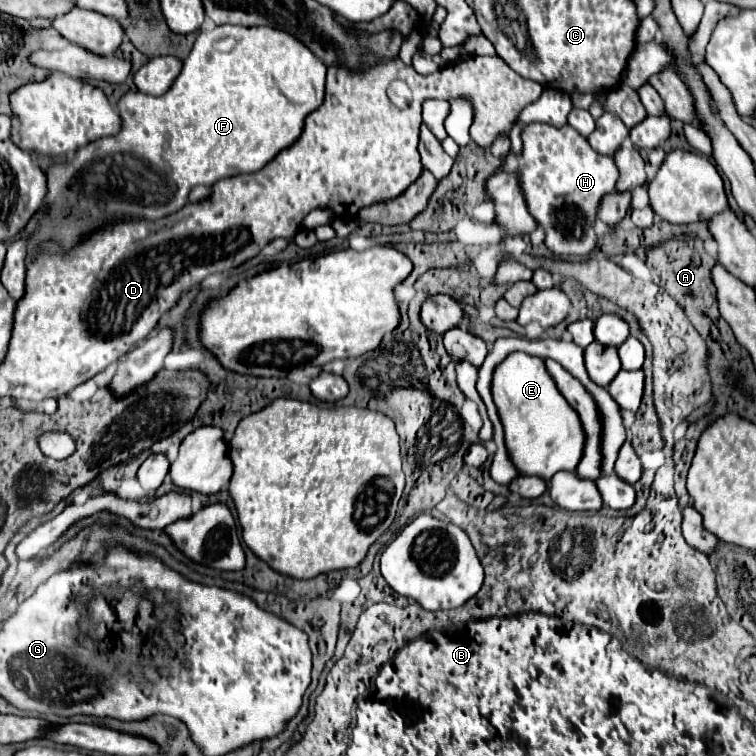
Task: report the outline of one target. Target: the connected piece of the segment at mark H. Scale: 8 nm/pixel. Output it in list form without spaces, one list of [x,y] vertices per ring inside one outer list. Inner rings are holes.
[[[529,123],[523,131],[523,153],[509,153],[499,171],[517,171],[521,175],[521,187],[529,213],[545,229],[545,245],[553,251],[553,255],[587,255],[595,247],[595,211],[601,197],[615,189],[619,175],[613,157],[593,151],[587,139],[571,125],[553,127],[545,123]],[[557,209],[575,213],[557,213]]]

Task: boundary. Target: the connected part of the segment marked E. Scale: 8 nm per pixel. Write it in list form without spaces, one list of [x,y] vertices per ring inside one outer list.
[[[521,351],[511,353],[495,369],[491,393],[505,429],[509,459],[521,475],[537,475],[549,481],[557,471],[575,471],[583,453],[585,433],[579,415],[549,377],[543,359]]]

